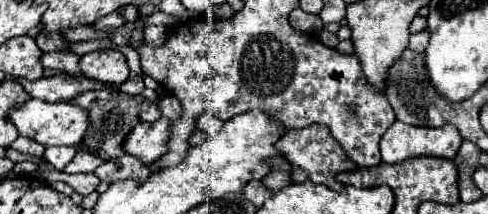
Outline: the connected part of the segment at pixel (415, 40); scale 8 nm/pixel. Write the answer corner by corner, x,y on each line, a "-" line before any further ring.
422,30
422,32
410,36
410,44
408,44
408,46
410,46
412,50
416,50
416,52
424,52
424,48
426,48
426,44
428,44
428,38
430,38
430,34
428,34
426,30

